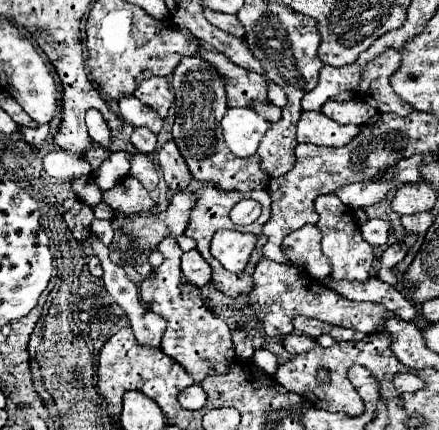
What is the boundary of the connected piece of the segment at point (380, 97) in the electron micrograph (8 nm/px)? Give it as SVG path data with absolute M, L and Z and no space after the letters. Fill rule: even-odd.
M384 49L382 55L374 57L362 67L358 93L366 103L370 103L380 113L412 113L412 107L406 101L402 101L388 83L390 75L394 73L394 69L398 69L398 65L400 53L396 49Z

